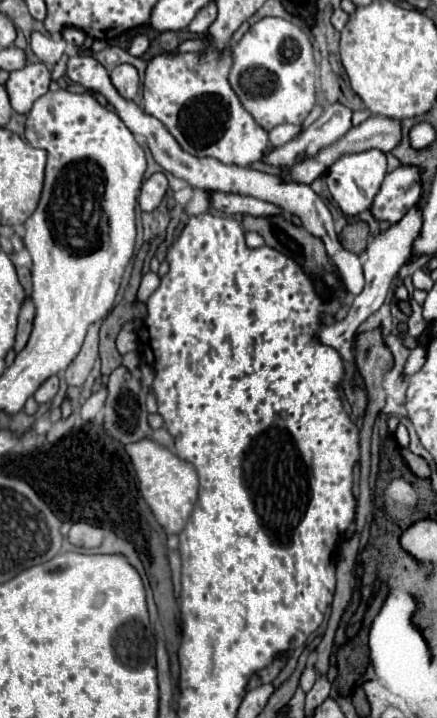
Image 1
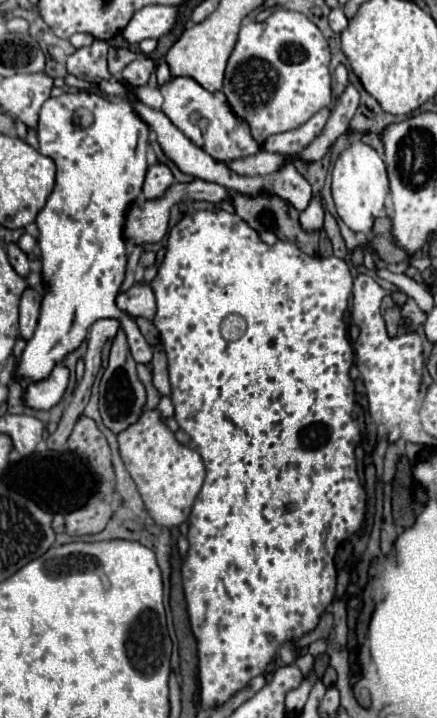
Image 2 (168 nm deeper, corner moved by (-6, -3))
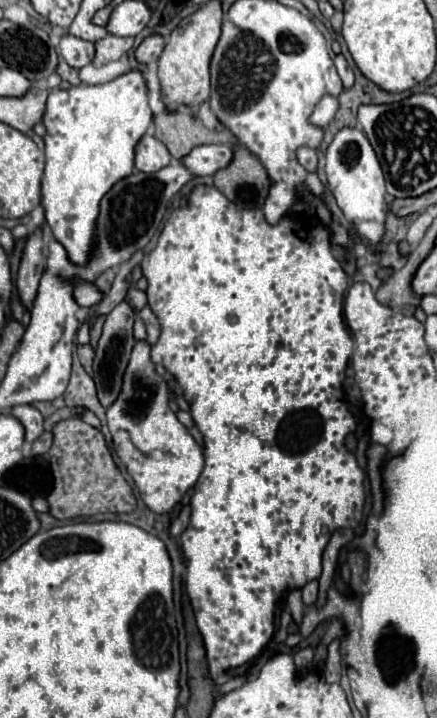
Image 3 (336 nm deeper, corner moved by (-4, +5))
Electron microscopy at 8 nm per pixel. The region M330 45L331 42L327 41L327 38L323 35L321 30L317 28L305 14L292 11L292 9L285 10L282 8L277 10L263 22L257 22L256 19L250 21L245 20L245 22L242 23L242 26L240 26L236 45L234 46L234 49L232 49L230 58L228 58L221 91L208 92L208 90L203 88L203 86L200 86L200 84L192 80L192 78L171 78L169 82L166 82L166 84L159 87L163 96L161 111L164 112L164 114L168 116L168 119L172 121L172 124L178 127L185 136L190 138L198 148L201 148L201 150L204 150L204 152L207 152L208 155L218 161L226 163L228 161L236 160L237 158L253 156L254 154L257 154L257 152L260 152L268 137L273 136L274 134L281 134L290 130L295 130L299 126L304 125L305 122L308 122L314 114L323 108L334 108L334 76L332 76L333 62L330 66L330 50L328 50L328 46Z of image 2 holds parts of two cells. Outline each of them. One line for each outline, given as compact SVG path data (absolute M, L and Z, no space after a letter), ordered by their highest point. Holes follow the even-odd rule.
M292 9L277 10L263 22L255 19L242 23L236 45L228 58L221 91L230 110L240 120L248 123L252 138L261 148L268 137L295 130L323 108L334 108L333 62L330 66L328 50L330 45L331 42L327 41L321 30L305 14Z
M188 77L171 78L159 89L163 96L161 111L168 116L174 126L212 158L226 163L260 152L261 147L255 138L252 138L248 123L240 120L230 110L222 91L208 92Z

